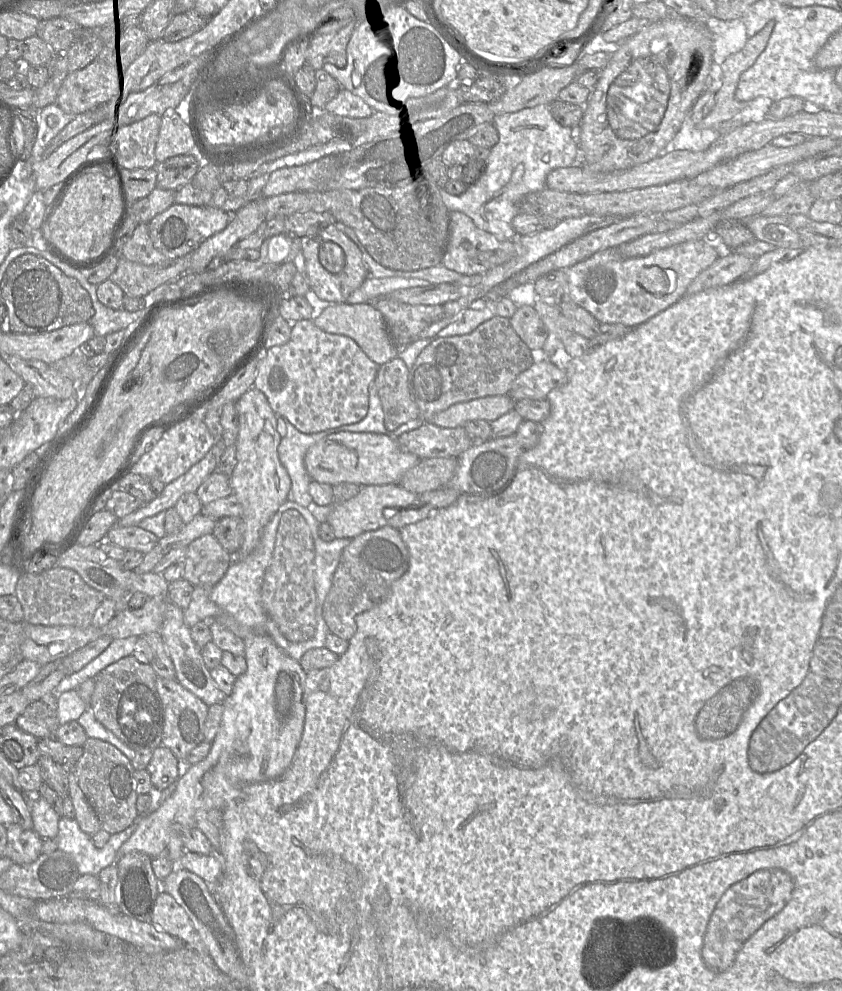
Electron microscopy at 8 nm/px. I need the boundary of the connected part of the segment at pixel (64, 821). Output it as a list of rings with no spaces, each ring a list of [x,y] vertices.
[[[65,816],[59,819],[58,849],[74,860],[80,875],[98,876],[100,871],[117,862],[117,851],[136,830],[138,822],[134,822],[125,830],[111,834],[102,848],[97,848],[92,837],[83,832],[76,819]]]

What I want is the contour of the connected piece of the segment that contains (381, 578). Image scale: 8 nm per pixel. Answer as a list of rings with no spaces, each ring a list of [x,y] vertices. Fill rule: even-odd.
[[[387,525],[354,537],[342,552],[333,575],[331,588],[323,605],[323,616],[331,633],[349,641],[356,632],[356,616],[382,602],[388,595],[391,586],[407,572],[408,568],[409,552],[399,530]]]

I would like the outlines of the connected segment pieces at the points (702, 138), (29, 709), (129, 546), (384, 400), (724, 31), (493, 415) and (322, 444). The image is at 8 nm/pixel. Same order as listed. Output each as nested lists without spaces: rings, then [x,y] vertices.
[[[689,114],[684,119],[677,135],[664,149],[664,152],[687,150],[692,152],[703,151],[714,143],[720,133],[714,129],[699,129],[691,120]]]
[[[43,701],[30,702],[15,720],[16,726],[37,739],[56,738],[60,726],[57,708],[51,708]]]
[[[116,524],[107,533],[105,541],[114,543],[124,550],[137,550],[146,555],[158,543],[159,538],[139,526]]]
[[[398,356],[378,368],[375,384],[388,431],[419,417],[419,409],[410,394],[408,377],[409,369]]]
[[[710,16],[706,26],[712,34],[713,57],[709,74],[709,87],[715,94],[722,85],[721,65],[726,58],[739,52],[746,44],[748,37],[746,26],[741,19],[720,20]]]
[[[493,395],[459,402],[436,414],[432,424],[443,428],[463,427],[473,420],[491,423],[502,415],[514,410],[515,401],[509,395]]]
[[[342,431],[320,439],[307,450],[305,468],[312,480],[331,486],[353,483],[359,486],[398,484],[420,458],[401,450],[396,439],[384,434]]]

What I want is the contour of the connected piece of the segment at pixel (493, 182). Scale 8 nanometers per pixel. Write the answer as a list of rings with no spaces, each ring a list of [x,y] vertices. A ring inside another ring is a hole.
[[[541,104],[518,112],[497,115],[493,119],[493,124],[498,131],[499,140],[490,149],[482,176],[460,195],[449,194],[440,187],[439,195],[449,212],[462,212],[481,230],[491,233],[500,241],[509,241],[516,235],[512,227],[512,219],[516,215],[516,203],[524,195],[547,188],[546,177],[552,170],[573,166],[578,144],[572,138],[572,129],[560,125],[554,119],[549,105]]]

